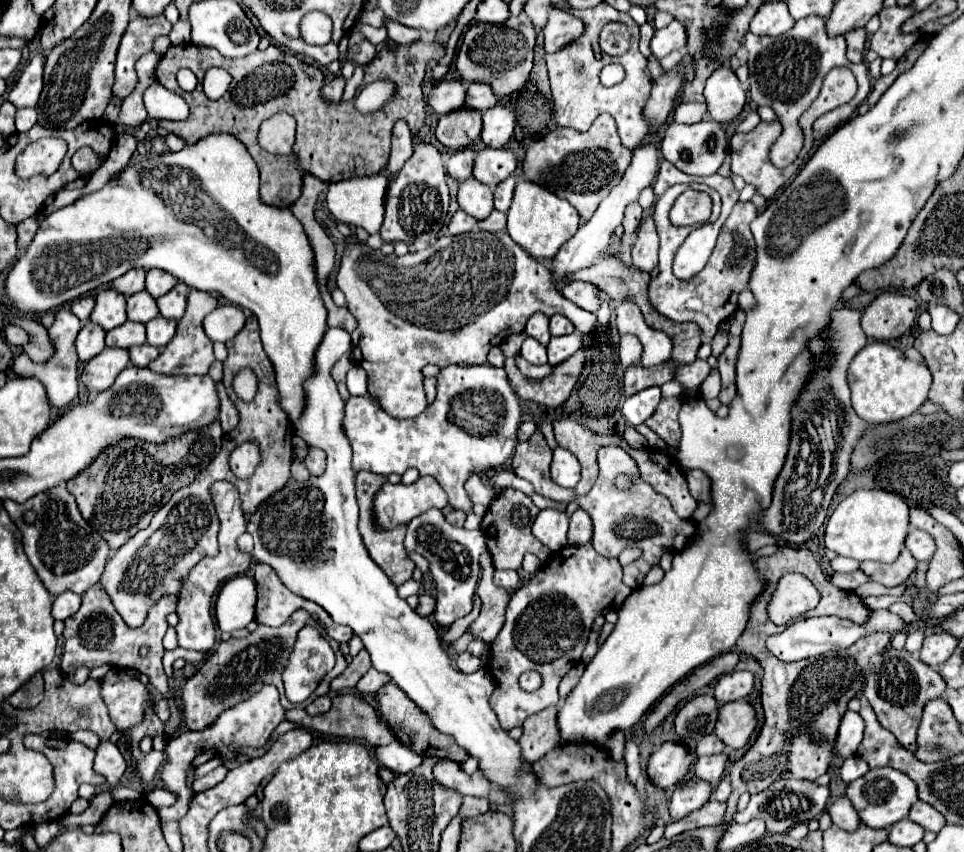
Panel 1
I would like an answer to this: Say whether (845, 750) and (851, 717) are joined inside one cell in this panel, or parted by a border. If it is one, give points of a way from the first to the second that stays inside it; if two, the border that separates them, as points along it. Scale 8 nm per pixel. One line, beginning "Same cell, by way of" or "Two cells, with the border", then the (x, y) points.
Same cell, by way of (846, 734)

